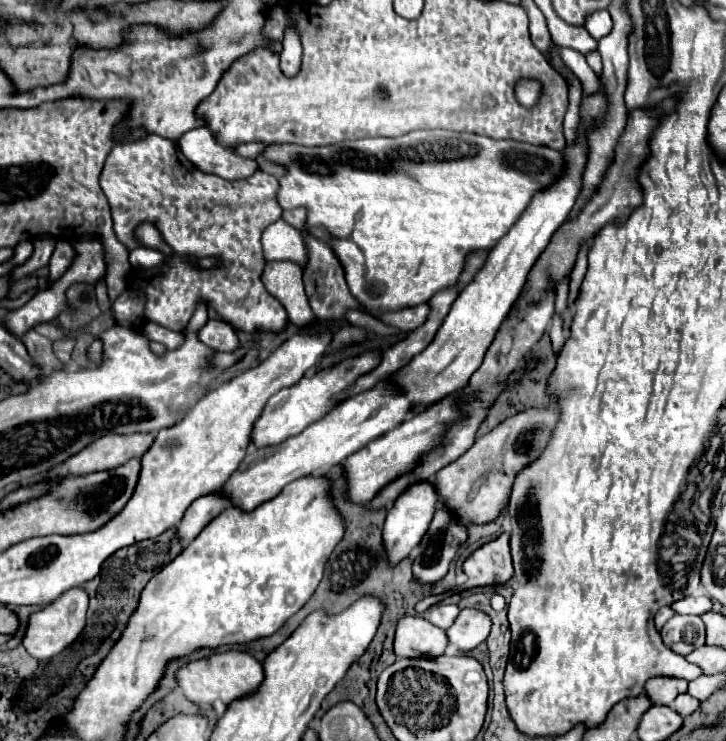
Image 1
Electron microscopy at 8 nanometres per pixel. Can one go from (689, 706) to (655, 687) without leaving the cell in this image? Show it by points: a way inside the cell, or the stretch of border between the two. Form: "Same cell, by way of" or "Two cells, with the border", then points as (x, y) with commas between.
Two cells, with the border (671, 707), (671, 705), (674, 703), (674, 700), (676, 700), (676, 698), (679, 695), (687, 693)

